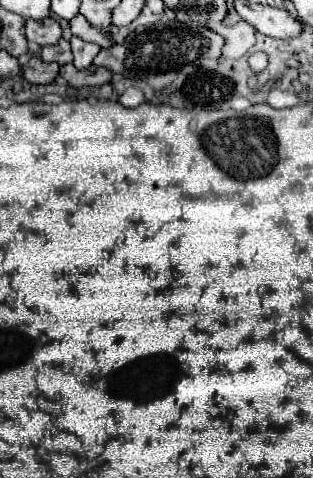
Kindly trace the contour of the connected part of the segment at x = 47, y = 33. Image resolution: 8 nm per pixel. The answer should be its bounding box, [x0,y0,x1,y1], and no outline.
[25,16,61,46]

